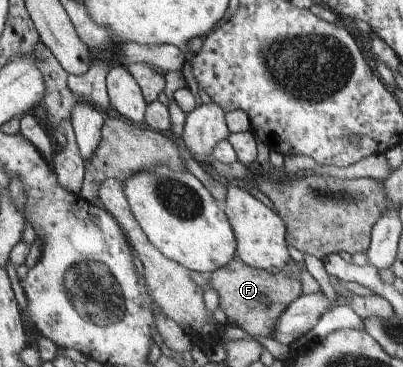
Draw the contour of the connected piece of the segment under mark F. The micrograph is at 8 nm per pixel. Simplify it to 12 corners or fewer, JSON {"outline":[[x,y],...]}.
{"outline":[[238,255],[210,273],[228,324],[273,337],[302,293],[286,271]]}

